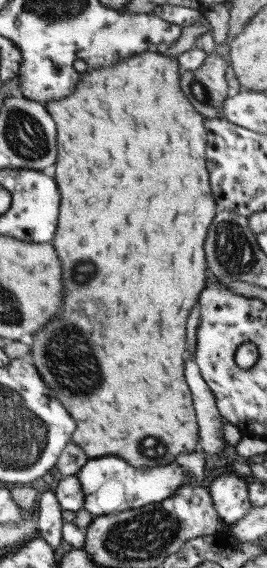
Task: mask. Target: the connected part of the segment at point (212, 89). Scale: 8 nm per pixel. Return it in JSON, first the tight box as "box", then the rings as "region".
{"box":[179,53,231,118],"region":[[[217,53],[206,55],[196,70],[179,69],[180,88],[190,106],[203,117],[223,118],[223,102],[231,92],[224,81],[226,62]]]}

